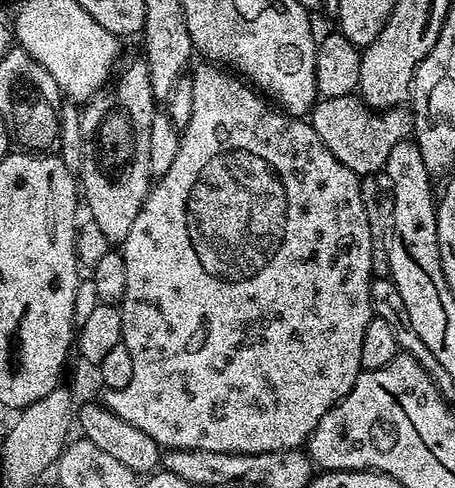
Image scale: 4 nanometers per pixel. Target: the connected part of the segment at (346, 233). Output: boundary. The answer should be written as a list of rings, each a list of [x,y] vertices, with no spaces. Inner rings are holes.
[[[200,63],[196,70],[191,70],[190,76],[194,87],[194,104],[190,110],[190,123],[180,134],[180,150],[174,155],[174,163],[170,163],[170,171],[162,175],[149,188],[148,198],[142,203],[142,211],[138,211],[138,219],[130,226],[130,235],[122,243],[122,252],[126,259],[126,295],[120,300],[119,310],[122,315],[123,344],[126,351],[130,351],[130,359],[134,359],[134,379],[130,379],[130,387],[107,390],[102,397],[102,403],[114,415],[126,419],[126,423],[134,423],[138,431],[146,431],[150,439],[154,439],[165,450],[169,449],[197,449],[198,451],[222,451],[223,453],[269,453],[283,449],[300,449],[307,442],[308,436],[318,427],[322,415],[335,407],[344,396],[354,387],[358,375],[362,372],[362,339],[366,335],[366,323],[374,316],[370,287],[374,280],[372,273],[372,253],[374,246],[370,235],[370,223],[366,223],[366,207],[362,207],[360,194],[360,177],[346,163],[338,163],[334,155],[318,139],[318,131],[314,131],[311,120],[299,117],[289,117],[279,108],[273,107],[249,82],[241,79],[235,72],[215,63]]]

